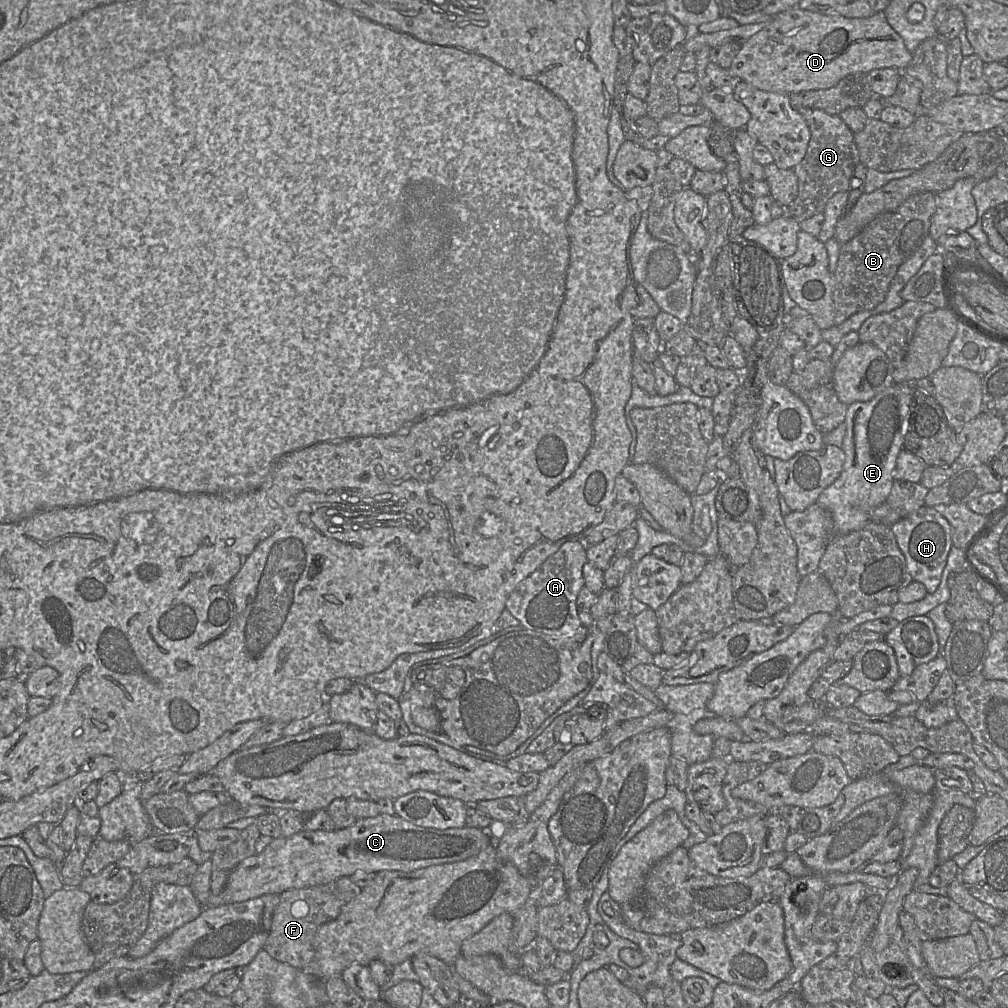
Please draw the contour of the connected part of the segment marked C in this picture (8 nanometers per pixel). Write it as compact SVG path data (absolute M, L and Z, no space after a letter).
M380 813L375 817L357 819L344 829L333 831L303 829L291 836L275 838L260 854L244 859L231 872L226 887L219 895L208 899L207 907L244 902L264 894L281 894L297 888L327 884L340 877L350 877L357 871L378 873L383 870L409 872L432 865L454 863L477 855L492 844L492 834L485 829L464 826L439 830L417 826L396 814Z

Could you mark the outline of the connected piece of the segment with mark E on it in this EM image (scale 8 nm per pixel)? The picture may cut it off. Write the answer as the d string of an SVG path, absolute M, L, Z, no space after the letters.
M893 384L868 402L848 405L842 444L846 455L843 469L816 502L831 513L834 534L845 535L862 529L871 521L871 511L886 502L894 482L896 459L904 444L913 385Z

